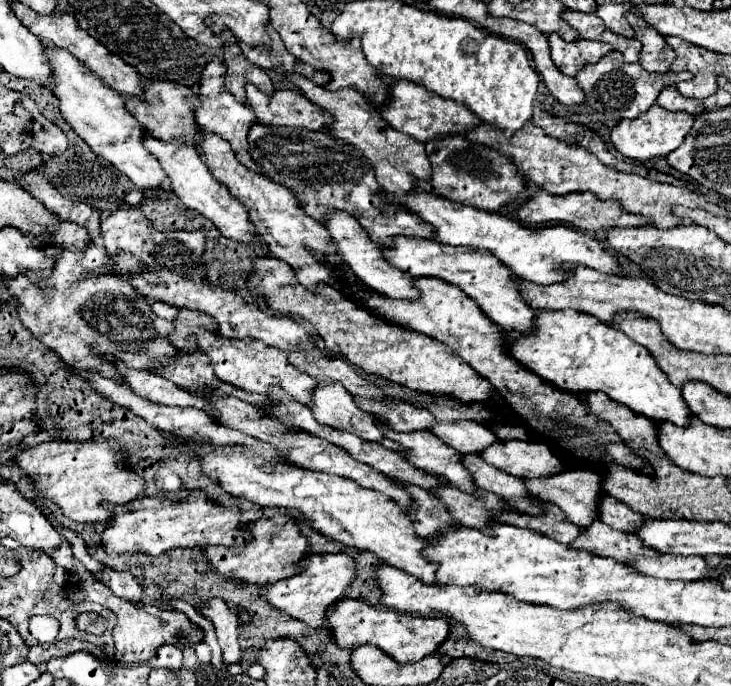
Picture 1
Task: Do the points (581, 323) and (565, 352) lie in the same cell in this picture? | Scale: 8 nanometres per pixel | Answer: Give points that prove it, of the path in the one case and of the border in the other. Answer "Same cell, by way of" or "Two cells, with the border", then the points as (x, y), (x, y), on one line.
Same cell, by way of (570, 344)

